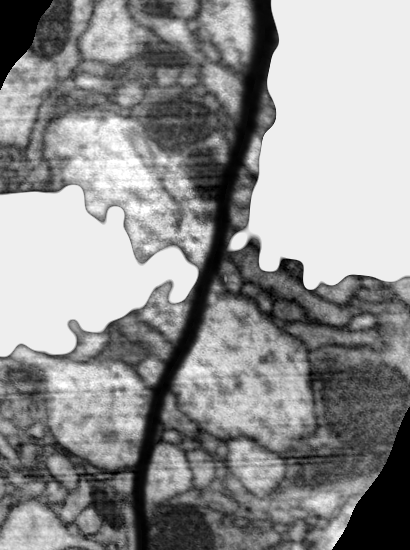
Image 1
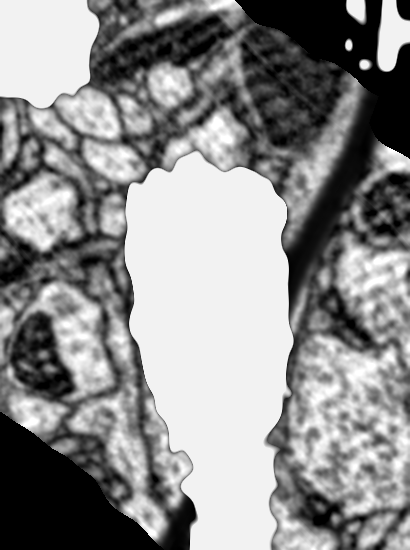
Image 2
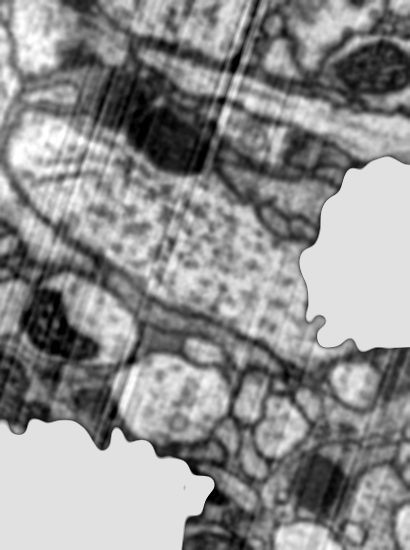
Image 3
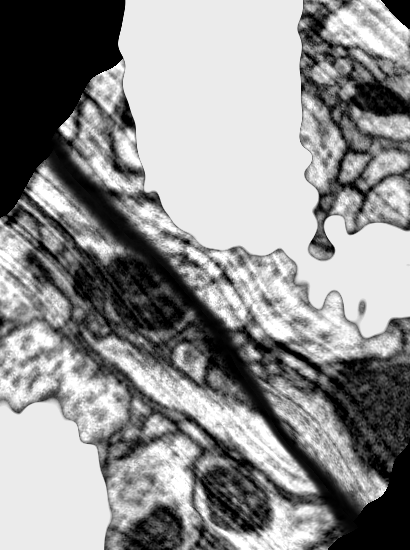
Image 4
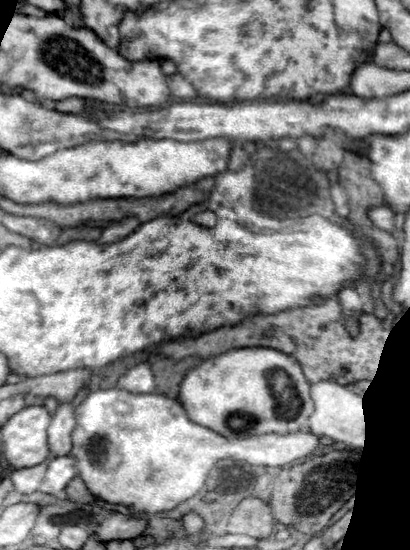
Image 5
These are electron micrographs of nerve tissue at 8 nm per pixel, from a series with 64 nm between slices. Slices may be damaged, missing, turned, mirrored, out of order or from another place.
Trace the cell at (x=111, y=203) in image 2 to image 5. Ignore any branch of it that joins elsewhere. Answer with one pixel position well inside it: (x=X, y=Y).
(x=140, y=379)

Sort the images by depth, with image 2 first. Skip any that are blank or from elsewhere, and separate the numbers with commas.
2, 4, 3, 1, 5

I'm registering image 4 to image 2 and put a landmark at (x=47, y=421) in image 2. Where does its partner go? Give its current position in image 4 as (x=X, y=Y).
(x=98, y=90)

